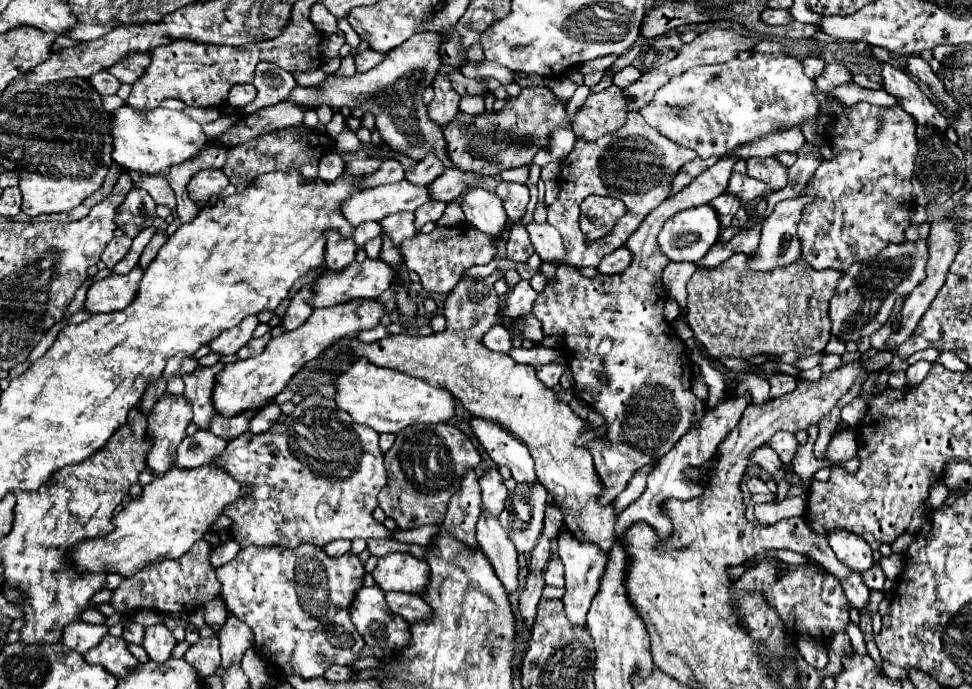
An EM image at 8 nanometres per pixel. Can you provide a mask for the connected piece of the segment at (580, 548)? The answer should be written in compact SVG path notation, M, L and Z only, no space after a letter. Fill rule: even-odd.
M566 530L558 536L558 554L560 554L560 560L564 562L564 568L566 568L566 594L562 598L564 612L574 626L584 628L586 626L586 612L590 608L592 598L596 596L596 592L600 588L600 578L604 574L608 560L596 544L580 542L574 536L570 536L570 532L566 532Z

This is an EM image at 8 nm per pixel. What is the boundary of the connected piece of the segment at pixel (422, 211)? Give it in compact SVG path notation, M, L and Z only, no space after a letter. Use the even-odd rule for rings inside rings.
M442 202L442 206L420 206L416 212L414 212L414 216L416 216L416 228L420 230L426 222L436 222L440 216L442 216L442 212L444 212L444 208L446 208L446 204Z

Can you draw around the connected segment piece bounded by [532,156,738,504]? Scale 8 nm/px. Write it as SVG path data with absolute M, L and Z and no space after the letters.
M736 156L720 158L714 166L710 166L700 176L696 176L686 188L668 196L658 208L654 208L626 242L626 248L630 248L634 254L634 262L630 264L628 270L615 275L598 274L593 278L586 278L580 276L576 268L568 268L566 264L560 264L556 268L554 280L550 280L546 288L538 292L538 298L534 302L532 314L542 322L544 336L560 334L566 342L562 354L576 382L574 394L582 402L596 408L606 418L606 426L608 426L606 438L588 444L588 448L592 448L590 452L594 456L594 466L604 482L600 504L608 504L610 500L614 500L628 486L628 482L632 480L638 468L664 456L688 430L692 430L692 422L700 422L704 418L706 404L700 402L690 392L692 362L686 354L686 346L678 340L674 328L666 322L662 314L666 304L662 300L668 298L662 284L662 270L670 260L664 258L664 254L660 252L658 232L670 216L700 204L708 204L712 198L720 196L728 188L728 180L732 176L732 168L736 162L738 162Z

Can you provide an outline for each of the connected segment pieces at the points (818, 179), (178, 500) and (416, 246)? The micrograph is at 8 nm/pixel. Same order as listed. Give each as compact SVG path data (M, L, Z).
M860 102L848 108L848 112L844 116L838 116L834 120L836 124L836 132L832 132L830 138L830 146L834 148L836 156L834 160L824 160L822 166L816 170L816 174L812 176L808 188L802 194L812 194L816 196L816 202L808 204L808 208L804 208L802 220L798 224L798 238L800 238L800 246L802 246L802 258L816 270L824 270L824 268L834 268L834 270L848 270L854 262L862 262L866 258L876 256L888 242L904 242L904 230L910 226L910 208L912 208L912 174L916 168L916 156L918 156L918 138L916 138L916 120L912 120L912 116L908 116L908 112L904 112L904 108L900 106L892 106L892 108L880 108L880 106L872 106L868 102Z
M204 464L192 470L170 468L162 478L154 478L144 486L140 500L132 500L112 518L114 530L108 536L76 544L70 550L70 560L80 572L106 570L132 576L148 564L180 558L196 540L206 536L212 522L240 496L248 496L248 488L232 480L218 464Z
M464 222L452 228L436 226L428 234L418 232L414 238L404 240L400 252L406 260L406 266L418 272L424 290L430 294L442 294L442 292L450 292L458 284L462 272L468 270L470 266L488 264L496 254L496 246L494 246L494 238L482 234L480 230Z

